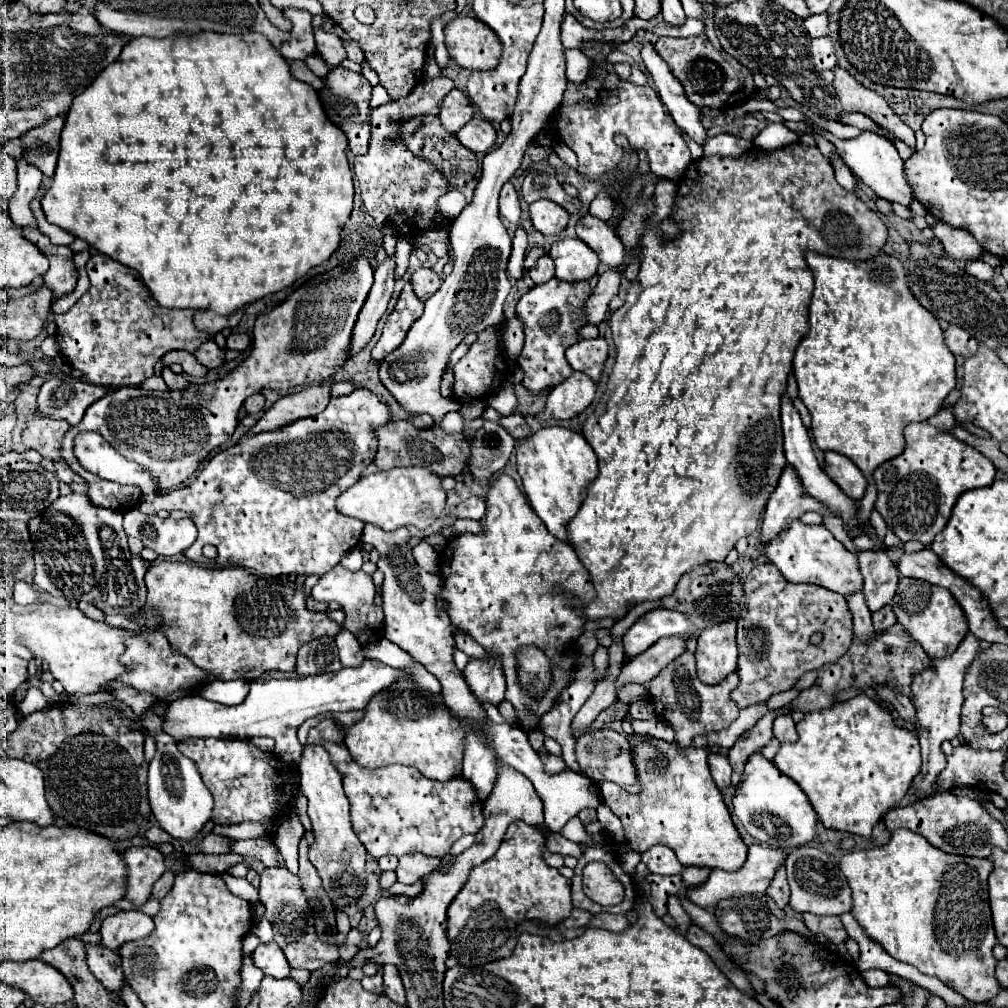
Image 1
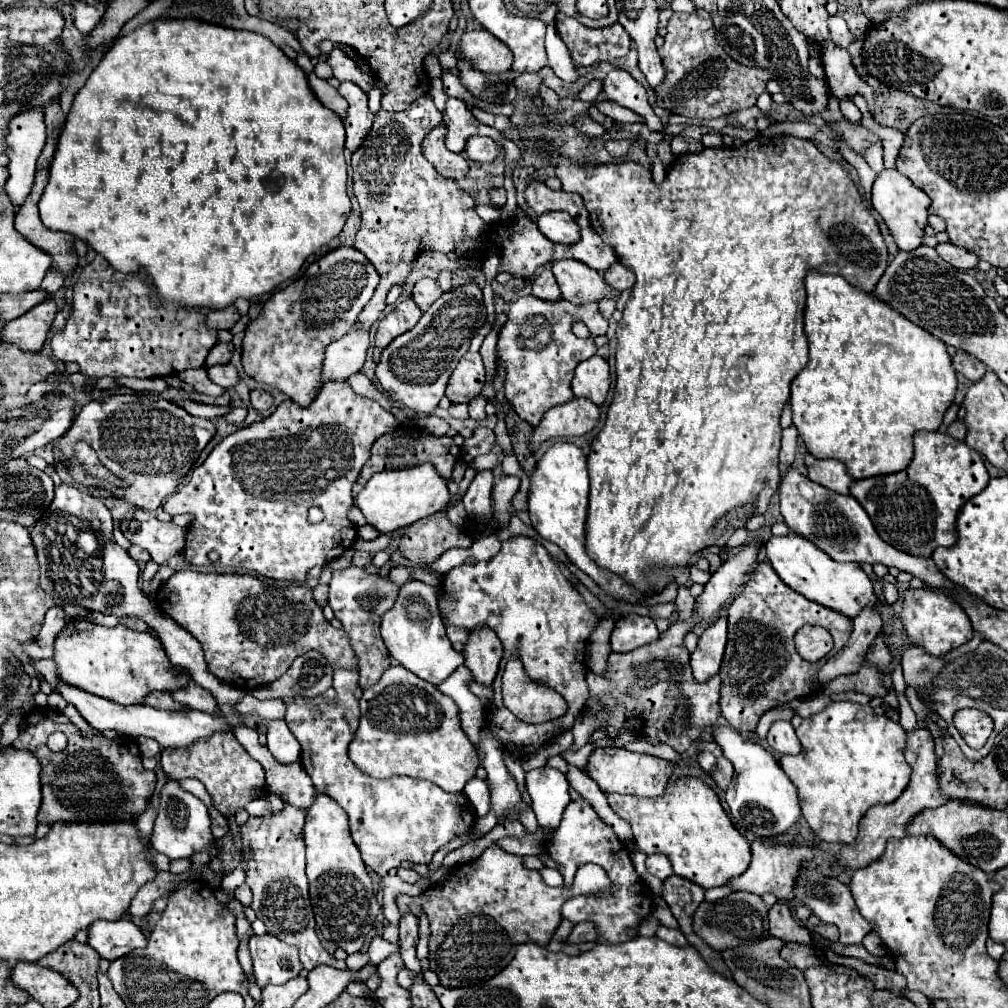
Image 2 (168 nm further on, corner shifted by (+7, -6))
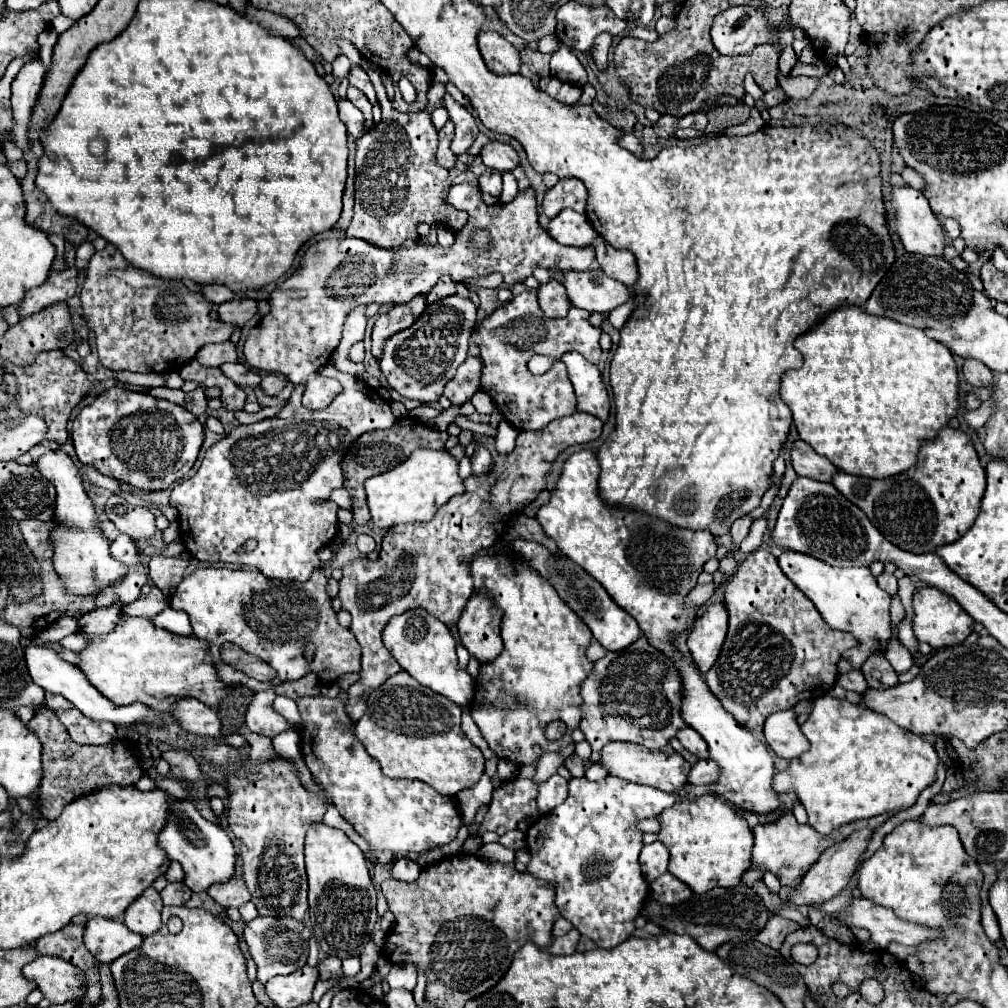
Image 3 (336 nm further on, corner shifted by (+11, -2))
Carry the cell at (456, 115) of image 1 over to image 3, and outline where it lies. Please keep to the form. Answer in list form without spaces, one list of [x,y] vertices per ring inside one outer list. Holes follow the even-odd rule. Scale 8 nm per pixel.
[[[448,92],[444,94],[444,102],[446,102],[446,110],[450,114],[450,120],[456,126],[456,134],[452,140],[452,152],[456,152],[456,156],[468,152],[468,148],[474,144],[476,136],[478,136],[478,124],[476,118],[470,114],[468,108],[460,106]]]

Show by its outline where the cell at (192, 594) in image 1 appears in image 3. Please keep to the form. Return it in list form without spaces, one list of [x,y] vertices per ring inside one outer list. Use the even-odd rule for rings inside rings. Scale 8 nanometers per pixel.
[[[198,568],[180,582],[170,598],[170,606],[190,616],[196,638],[210,642],[214,666],[226,684],[244,684],[254,688],[254,692],[262,690],[262,682],[222,662],[220,648],[224,642],[232,642],[244,652],[268,662],[278,672],[274,684],[298,680],[310,672],[314,672],[322,684],[334,684],[342,674],[360,672],[360,648],[354,634],[338,624],[332,600],[326,594],[326,584],[328,578],[322,568],[314,568],[308,582],[274,580],[252,570]],[[308,642],[316,646],[314,662],[306,662],[302,656]]]

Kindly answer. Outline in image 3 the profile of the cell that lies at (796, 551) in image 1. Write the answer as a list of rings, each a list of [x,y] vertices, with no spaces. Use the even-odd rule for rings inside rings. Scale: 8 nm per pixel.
[[[782,552],[778,558],[782,572],[814,602],[816,610],[824,618],[830,628],[846,630],[860,640],[860,646],[854,650],[846,650],[842,654],[854,668],[860,668],[864,660],[874,652],[884,652],[890,638],[890,594],[886,594],[872,576],[870,568],[834,568],[818,558],[810,558],[800,552]]]

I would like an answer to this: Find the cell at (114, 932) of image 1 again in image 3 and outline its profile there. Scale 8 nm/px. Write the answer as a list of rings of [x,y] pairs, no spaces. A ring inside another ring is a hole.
[[[92,918],[84,930],[84,946],[90,954],[102,962],[110,964],[122,954],[138,948],[142,944],[142,936],[128,930],[122,922],[106,920],[106,918]]]

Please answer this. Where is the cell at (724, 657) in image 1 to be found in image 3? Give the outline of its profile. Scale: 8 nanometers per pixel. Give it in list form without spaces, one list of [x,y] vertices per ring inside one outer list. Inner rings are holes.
[[[710,604],[706,606],[704,614],[696,620],[690,636],[688,636],[688,650],[692,654],[694,664],[704,672],[716,662],[720,648],[724,644],[728,632],[728,614],[724,604]]]

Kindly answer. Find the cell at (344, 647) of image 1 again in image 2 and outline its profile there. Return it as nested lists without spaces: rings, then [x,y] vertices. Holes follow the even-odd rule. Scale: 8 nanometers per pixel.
[[[336,668],[332,686],[338,694],[338,704],[334,706],[322,704],[318,710],[294,704],[288,706],[286,722],[302,748],[300,764],[312,776],[314,786],[330,794],[346,810],[352,840],[368,868],[384,876],[404,860],[428,864],[442,846],[474,826],[474,808],[462,792],[442,792],[438,786],[410,776],[378,780],[358,770],[348,758],[348,744],[356,734],[360,718],[358,700],[354,698],[358,670]]]

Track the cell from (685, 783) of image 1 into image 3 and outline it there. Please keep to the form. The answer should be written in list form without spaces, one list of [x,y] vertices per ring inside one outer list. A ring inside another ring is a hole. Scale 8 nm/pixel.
[[[702,796],[696,802],[676,802],[660,814],[660,842],[670,850],[670,874],[690,886],[692,892],[704,894],[716,886],[730,888],[740,884],[744,872],[752,866],[754,836],[748,822],[722,798]]]

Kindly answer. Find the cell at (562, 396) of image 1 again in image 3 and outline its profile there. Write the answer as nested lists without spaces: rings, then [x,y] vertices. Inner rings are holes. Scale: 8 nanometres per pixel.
[[[574,412],[572,416],[556,418],[538,432],[520,432],[516,448],[510,454],[500,454],[488,474],[470,476],[464,480],[466,494],[454,496],[446,506],[438,510],[430,522],[396,524],[384,536],[384,554],[372,562],[366,556],[348,562],[340,580],[342,608],[352,614],[352,626],[356,640],[362,646],[362,680],[348,688],[346,712],[356,722],[366,712],[364,692],[378,688],[390,676],[400,672],[400,664],[382,644],[382,630],[392,616],[406,610],[422,608],[454,628],[470,594],[474,582],[470,580],[470,564],[474,554],[490,548],[500,536],[508,520],[534,502],[546,488],[546,474],[550,464],[562,450],[574,444],[586,444],[598,440],[602,434],[602,422],[596,416]]]

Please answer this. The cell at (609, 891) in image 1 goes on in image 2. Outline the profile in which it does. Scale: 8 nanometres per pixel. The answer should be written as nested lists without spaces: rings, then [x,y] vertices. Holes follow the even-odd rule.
[[[490,846],[480,858],[458,864],[450,870],[446,882],[440,888],[428,888],[424,894],[410,898],[410,896],[398,896],[396,904],[400,912],[410,910],[412,914],[418,914],[422,908],[430,920],[430,970],[434,970],[440,978],[442,986],[468,986],[482,980],[492,978],[498,974],[512,958],[514,958],[514,946],[522,942],[536,942],[540,946],[546,946],[558,928],[562,920],[562,904],[574,896],[598,896],[602,892],[612,892],[612,882],[602,866],[596,864],[584,864],[578,868],[574,884],[570,887],[548,886],[538,870],[530,870],[524,866],[522,856],[510,854],[502,850],[500,846]]]

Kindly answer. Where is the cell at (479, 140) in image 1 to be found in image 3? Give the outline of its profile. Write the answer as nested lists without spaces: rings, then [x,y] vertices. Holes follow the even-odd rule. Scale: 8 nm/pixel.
[[[488,142],[480,152],[482,162],[498,172],[510,172],[518,166],[518,154],[510,144],[504,142]]]

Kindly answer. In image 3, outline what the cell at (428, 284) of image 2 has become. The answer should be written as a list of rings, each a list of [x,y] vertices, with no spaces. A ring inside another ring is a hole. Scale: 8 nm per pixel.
[[[442,276],[438,280],[438,284],[426,294],[426,300],[428,300],[428,304],[432,304],[432,302],[438,302],[438,300],[442,300],[446,296],[452,296],[452,294],[456,294],[454,280],[450,276]]]

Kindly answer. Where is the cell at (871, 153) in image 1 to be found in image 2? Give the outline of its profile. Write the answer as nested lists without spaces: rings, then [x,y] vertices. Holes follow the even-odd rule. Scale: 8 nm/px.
[[[884,168],[872,186],[872,206],[884,218],[900,250],[914,250],[922,244],[922,230],[928,220],[930,198],[894,168]]]

